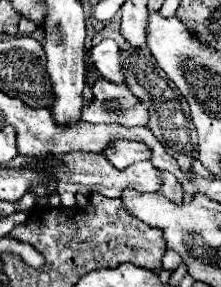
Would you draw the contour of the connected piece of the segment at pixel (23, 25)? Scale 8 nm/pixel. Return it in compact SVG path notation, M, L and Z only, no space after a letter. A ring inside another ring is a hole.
M22 17L22 21L20 21L18 29L20 29L20 33L18 33L18 35L26 35L26 36L34 36L34 34L38 33L40 30L40 35L36 35L36 38L42 39L43 37L42 35L43 28L41 26L36 25L34 21L26 19L26 17Z

